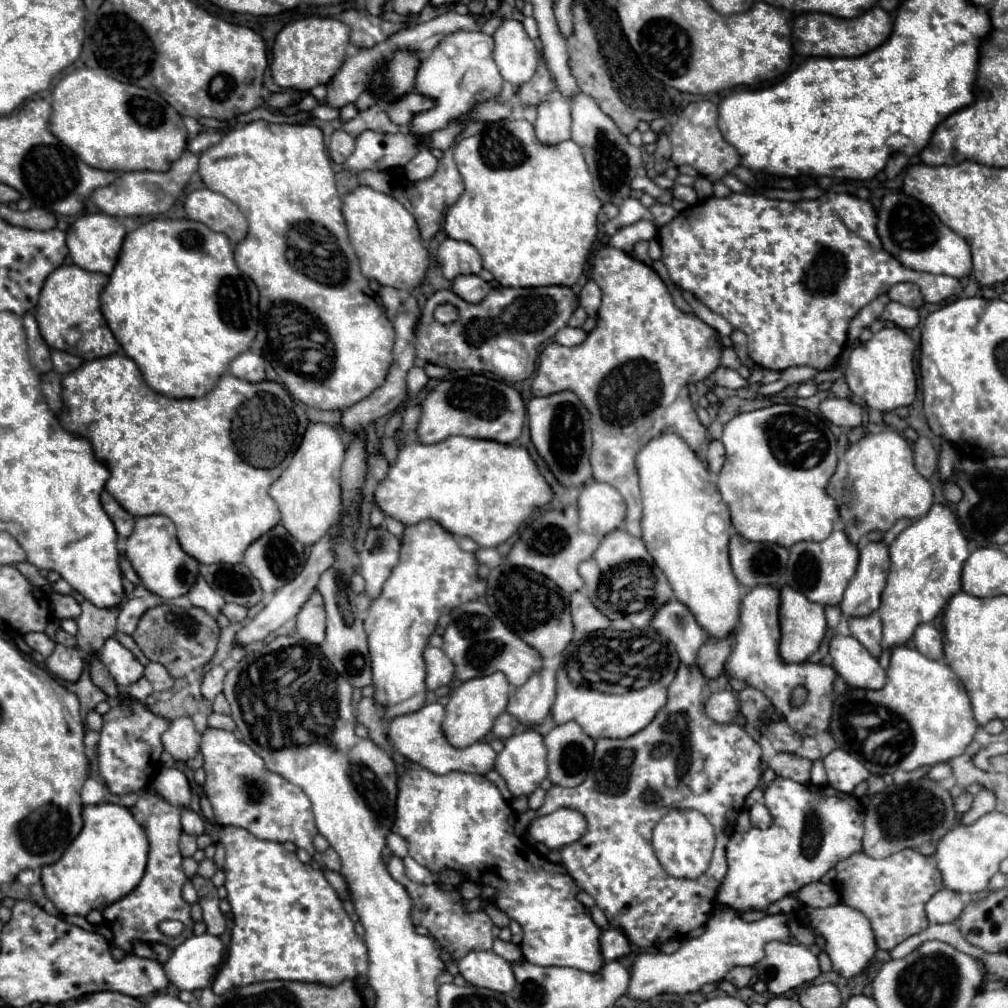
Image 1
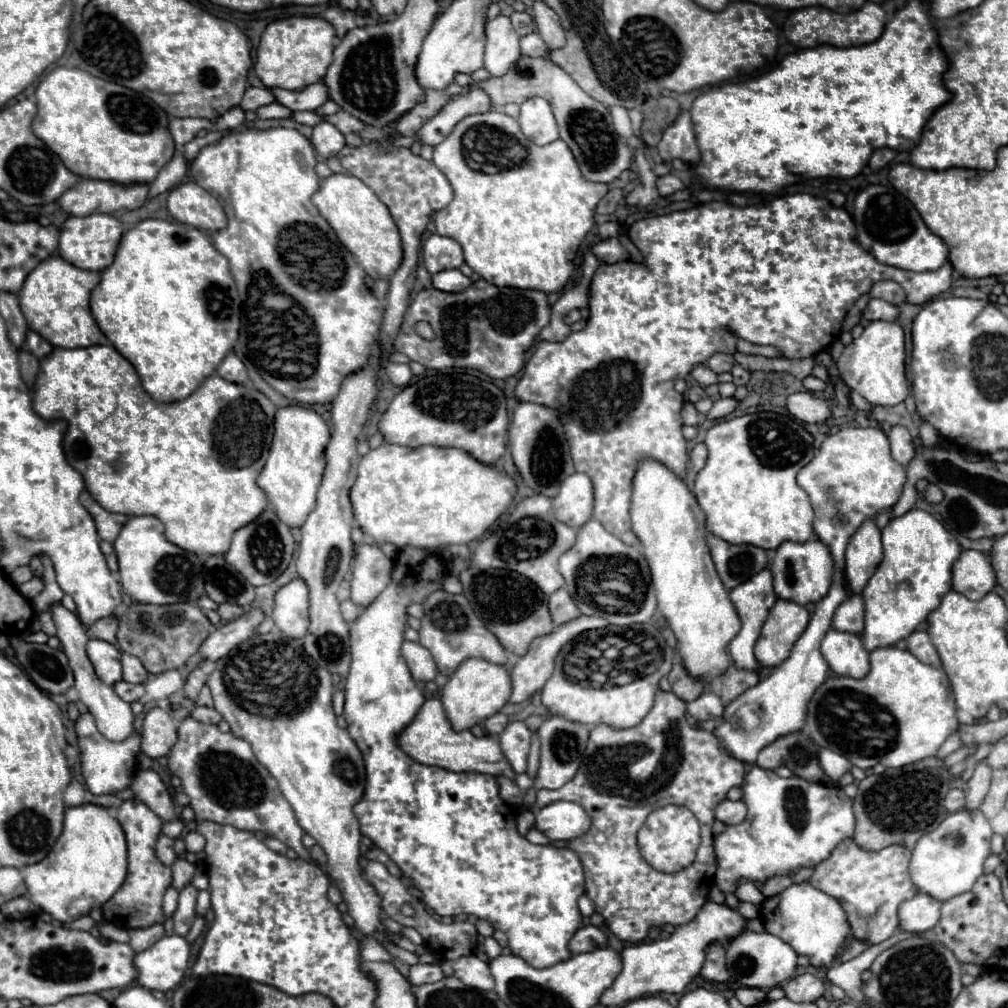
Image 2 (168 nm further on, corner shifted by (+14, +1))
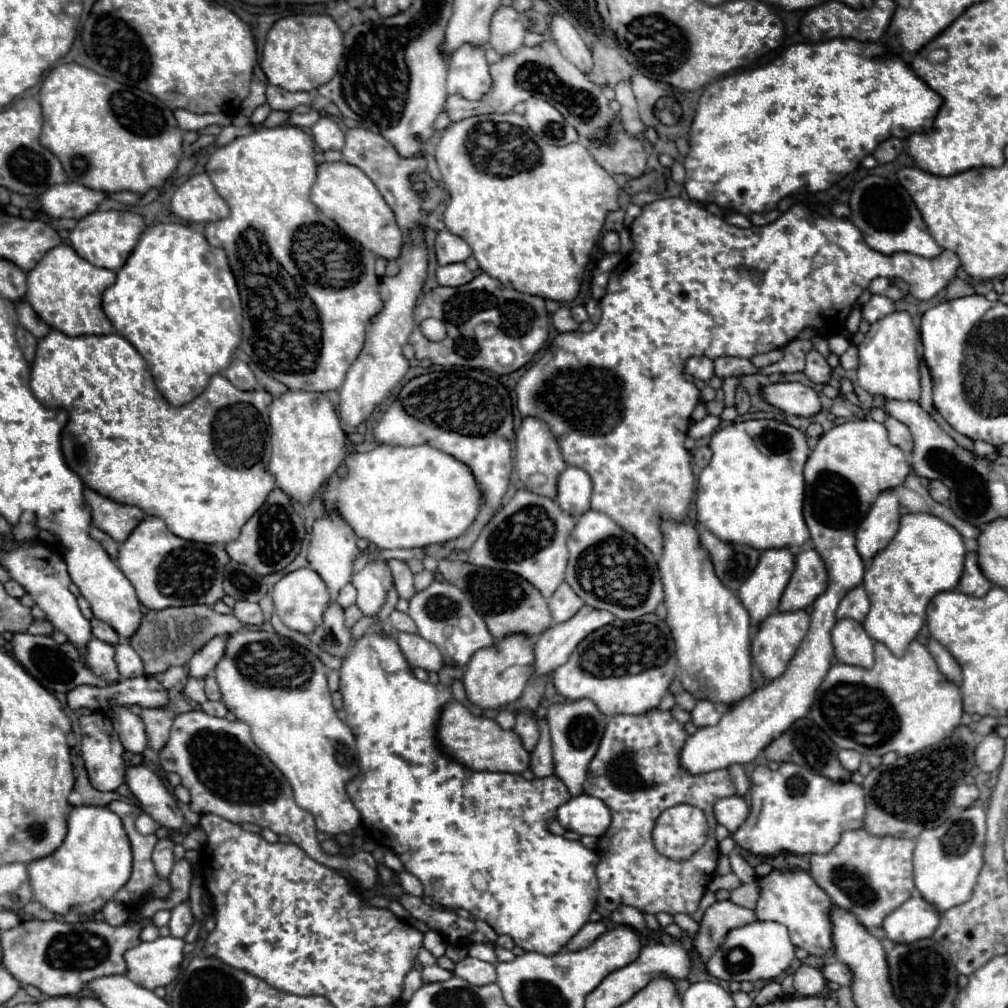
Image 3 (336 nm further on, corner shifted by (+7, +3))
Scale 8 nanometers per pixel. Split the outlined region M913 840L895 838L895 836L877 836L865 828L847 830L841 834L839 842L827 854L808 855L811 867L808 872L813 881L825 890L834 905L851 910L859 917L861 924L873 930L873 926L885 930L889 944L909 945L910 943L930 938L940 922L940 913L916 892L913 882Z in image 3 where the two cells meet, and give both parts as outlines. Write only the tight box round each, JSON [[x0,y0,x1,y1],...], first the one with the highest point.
[[808,828,916,930],[880,892,940,945]]

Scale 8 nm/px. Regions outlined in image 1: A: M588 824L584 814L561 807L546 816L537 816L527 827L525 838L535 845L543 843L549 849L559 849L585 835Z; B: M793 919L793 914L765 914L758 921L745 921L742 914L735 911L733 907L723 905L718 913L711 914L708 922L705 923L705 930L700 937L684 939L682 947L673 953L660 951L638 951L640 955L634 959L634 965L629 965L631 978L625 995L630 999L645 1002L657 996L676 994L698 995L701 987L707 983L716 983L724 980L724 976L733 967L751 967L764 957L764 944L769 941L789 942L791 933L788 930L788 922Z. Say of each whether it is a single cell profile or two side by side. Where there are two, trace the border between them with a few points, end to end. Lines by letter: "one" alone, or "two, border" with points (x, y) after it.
A: one
B: one

